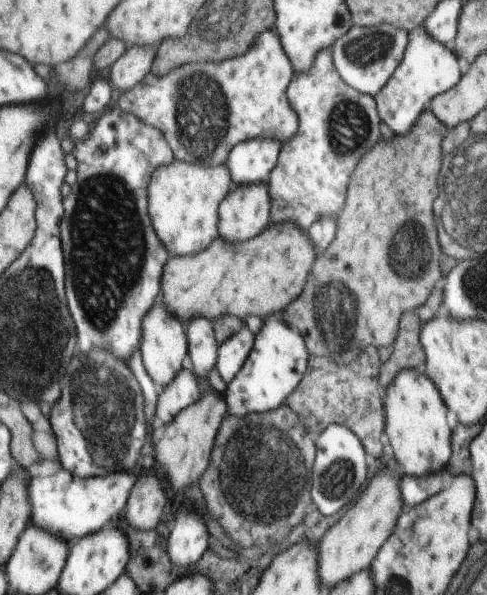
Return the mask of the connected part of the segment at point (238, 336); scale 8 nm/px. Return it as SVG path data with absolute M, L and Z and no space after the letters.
M243 321L241 327L223 341L218 349L218 363L215 366L219 377L224 383L231 382L239 370L242 369L243 363L250 355L253 335L247 331L247 326Z

